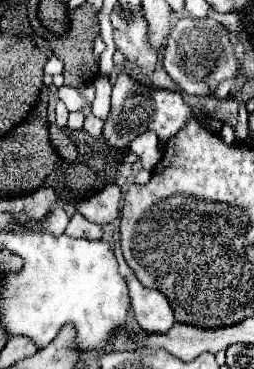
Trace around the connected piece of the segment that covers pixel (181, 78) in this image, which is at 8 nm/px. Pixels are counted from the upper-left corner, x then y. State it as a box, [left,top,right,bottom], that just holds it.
[164,19,238,95]

